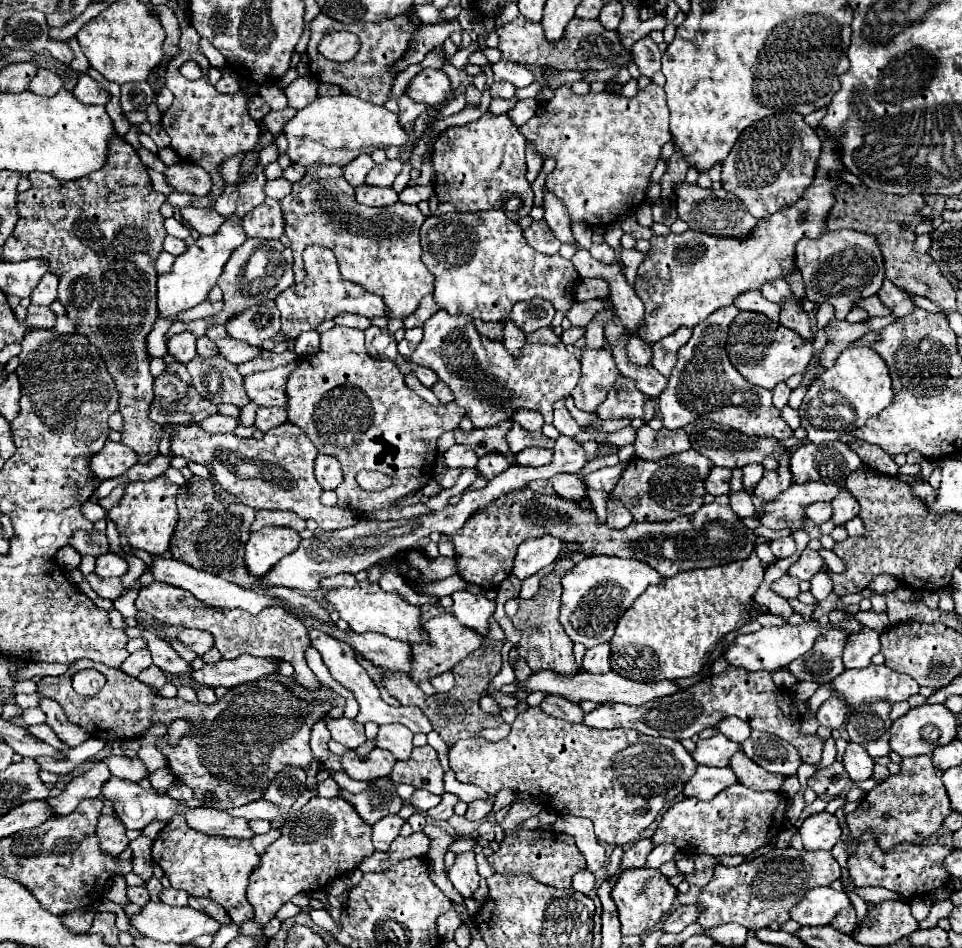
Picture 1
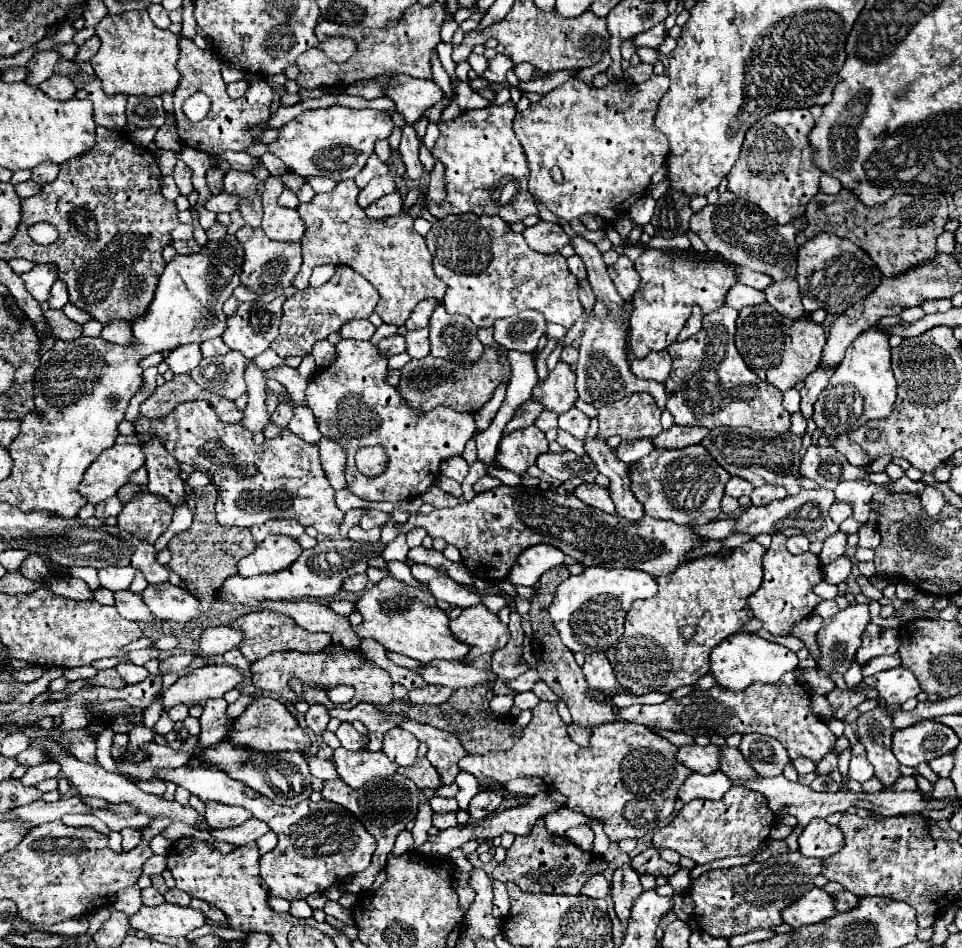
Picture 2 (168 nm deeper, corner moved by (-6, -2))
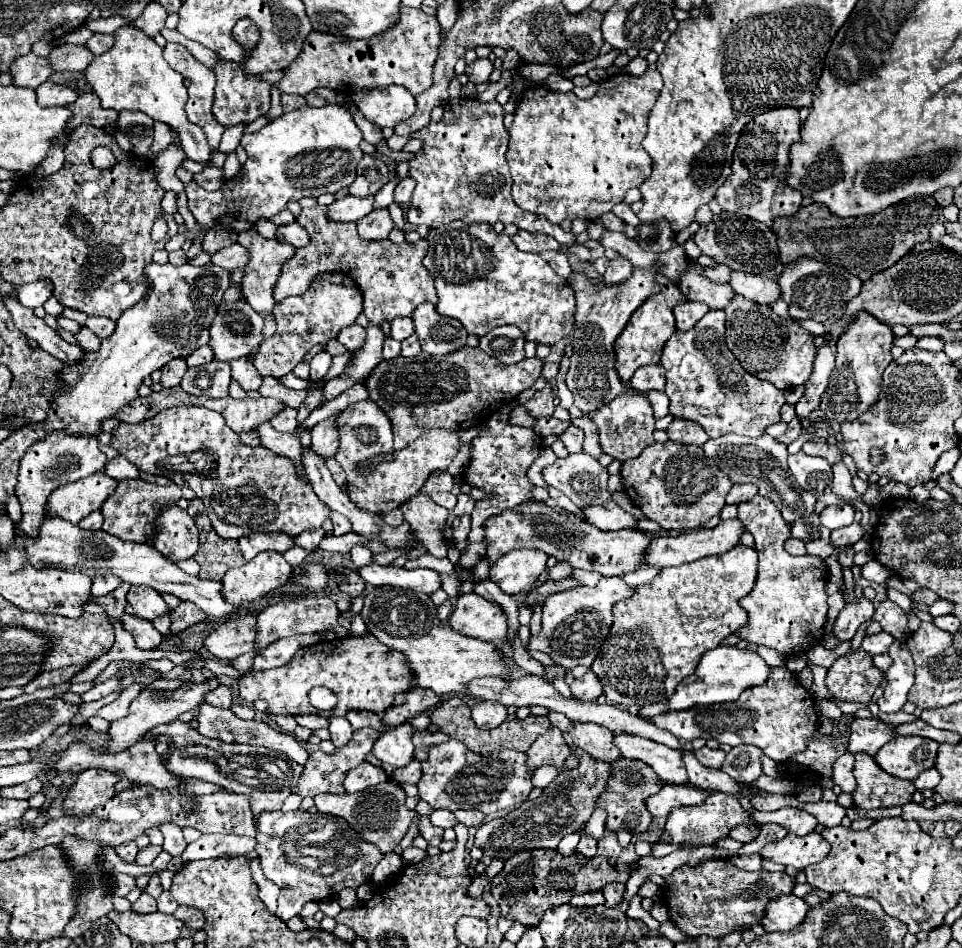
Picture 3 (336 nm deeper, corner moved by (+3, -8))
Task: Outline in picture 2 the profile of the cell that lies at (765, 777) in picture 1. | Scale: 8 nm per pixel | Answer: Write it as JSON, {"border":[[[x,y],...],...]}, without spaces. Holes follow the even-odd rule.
{"border":[[[728,745],[722,747],[720,769],[722,769],[732,781],[744,781],[744,779],[754,779],[754,777],[758,777],[758,775],[750,769],[750,765],[746,763],[746,759],[742,757],[740,749],[734,749],[734,747],[728,747]]]}

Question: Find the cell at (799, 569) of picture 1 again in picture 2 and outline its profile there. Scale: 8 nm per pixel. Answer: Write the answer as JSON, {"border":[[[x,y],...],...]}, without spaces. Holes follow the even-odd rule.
{"border":[[[836,531],[834,535],[830,535],[830,537],[824,541],[824,549],[822,549],[822,553],[818,555],[822,567],[826,567],[828,563],[832,563],[836,557],[844,555],[844,551],[846,551],[846,539],[848,539],[848,533]]]}

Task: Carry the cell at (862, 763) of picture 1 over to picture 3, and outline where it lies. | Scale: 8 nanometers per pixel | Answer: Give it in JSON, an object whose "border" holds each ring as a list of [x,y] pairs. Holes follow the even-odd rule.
{"border":[[[847,751],[847,753],[843,753],[843,755],[835,761],[835,765],[833,765],[833,781],[835,781],[837,785],[841,785],[841,789],[847,791],[847,793],[853,793],[855,787],[857,787],[857,781],[855,781],[855,777],[853,777],[853,763],[855,763],[855,759],[853,759],[853,755]]]}

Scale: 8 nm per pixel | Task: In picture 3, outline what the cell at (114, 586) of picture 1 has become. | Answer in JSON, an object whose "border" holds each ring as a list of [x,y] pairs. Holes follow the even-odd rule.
{"border":[[[125,613],[121,617],[121,623],[133,635],[133,639],[135,639],[139,649],[157,649],[161,645],[163,637],[161,637],[161,633],[149,621]]]}

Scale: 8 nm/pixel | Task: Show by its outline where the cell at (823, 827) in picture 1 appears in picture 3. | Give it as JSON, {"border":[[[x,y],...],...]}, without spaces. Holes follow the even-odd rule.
{"border":[[[811,831],[803,837],[789,833],[781,841],[765,845],[761,849],[761,857],[769,857],[781,865],[793,865],[795,869],[805,869],[807,865],[821,863],[827,857],[829,849],[831,845],[825,837],[821,837],[821,833]]]}

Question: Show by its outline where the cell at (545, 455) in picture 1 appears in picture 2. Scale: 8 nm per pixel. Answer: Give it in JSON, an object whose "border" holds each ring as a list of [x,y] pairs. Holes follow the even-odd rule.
{"border":[[[572,451],[562,453],[544,453],[538,457],[536,465],[550,477],[558,481],[566,481],[570,477],[580,477],[584,483],[594,483],[598,475],[598,467],[594,467],[594,461],[588,455],[578,457]]]}

